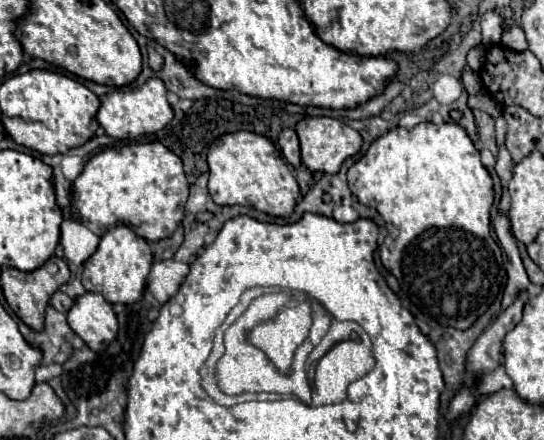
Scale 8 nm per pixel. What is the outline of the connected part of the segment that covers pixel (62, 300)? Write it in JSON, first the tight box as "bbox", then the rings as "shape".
{"bbox":[51,291,73,313],"shape":[[[57,291],[57,293],[51,297],[51,305],[53,305],[57,311],[67,313],[67,311],[73,307],[73,299],[69,299],[65,293]]]}

